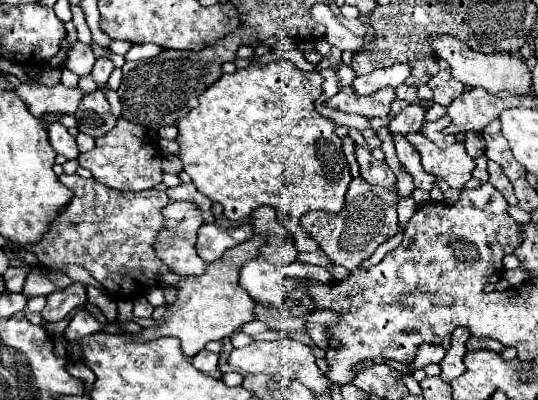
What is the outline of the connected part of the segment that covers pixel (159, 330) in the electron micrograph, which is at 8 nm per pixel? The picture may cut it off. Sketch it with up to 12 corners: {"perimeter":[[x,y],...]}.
{"perimeter":[[249,239],[183,277],[177,301],[133,341],[177,337],[187,359],[253,321],[239,285]]}

